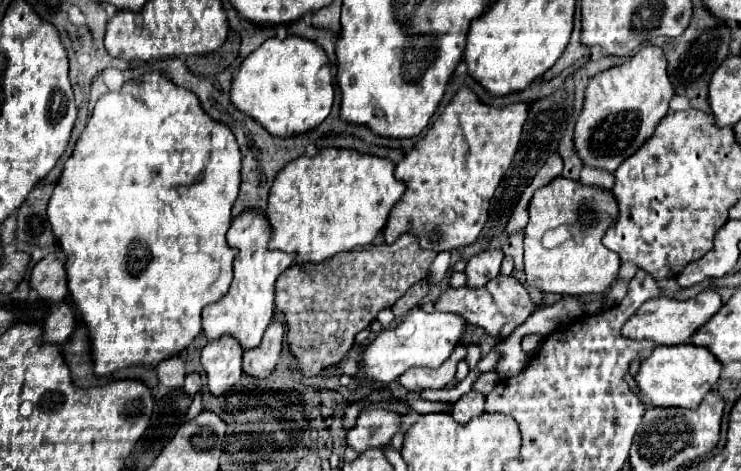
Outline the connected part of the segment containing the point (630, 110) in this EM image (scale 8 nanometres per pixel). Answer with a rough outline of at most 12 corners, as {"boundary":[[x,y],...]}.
{"boundary":[[659,46],[593,76],[575,126],[583,164],[615,172],[667,116]]}

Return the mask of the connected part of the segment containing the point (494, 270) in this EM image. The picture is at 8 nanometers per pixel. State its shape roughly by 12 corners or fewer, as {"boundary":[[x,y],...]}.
{"boundary":[[501,250],[473,256],[465,268],[467,286],[483,288],[499,274]]}

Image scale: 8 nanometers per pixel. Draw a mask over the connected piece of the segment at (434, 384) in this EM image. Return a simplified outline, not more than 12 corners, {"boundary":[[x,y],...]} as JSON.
{"boundary":[[459,344],[437,370],[409,368],[399,384],[411,392],[443,388],[465,358]]}

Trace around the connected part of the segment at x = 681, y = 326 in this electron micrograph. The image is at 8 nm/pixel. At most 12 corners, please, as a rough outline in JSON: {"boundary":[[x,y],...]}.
{"boundary":[[705,290],[685,302],[645,302],[623,336],[685,344],[723,300]]}

